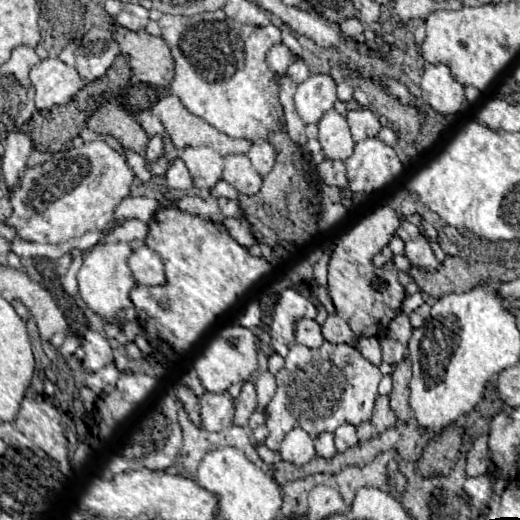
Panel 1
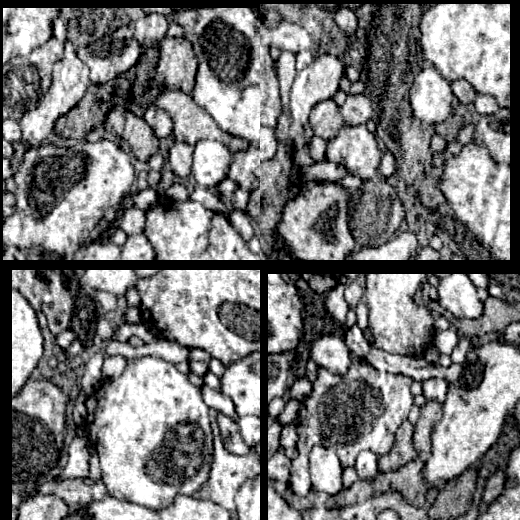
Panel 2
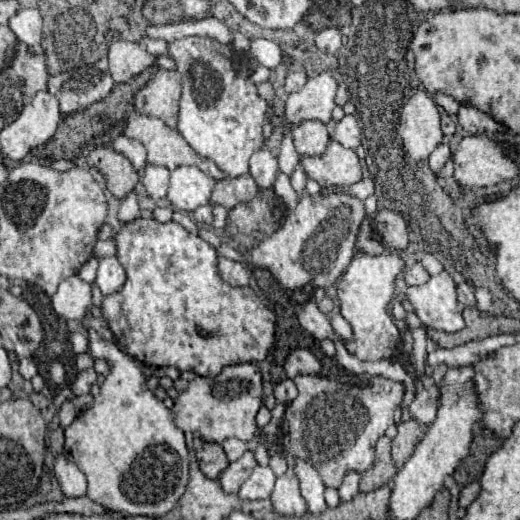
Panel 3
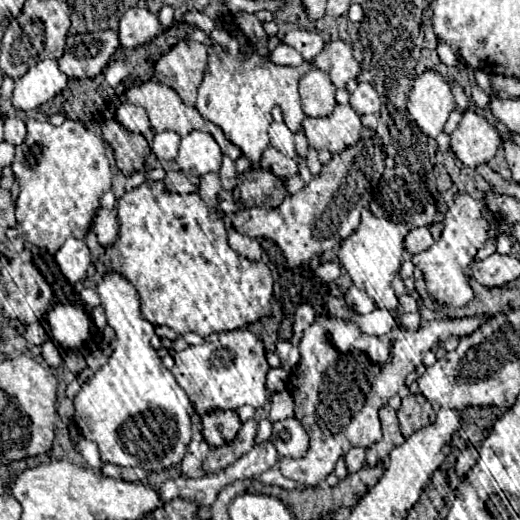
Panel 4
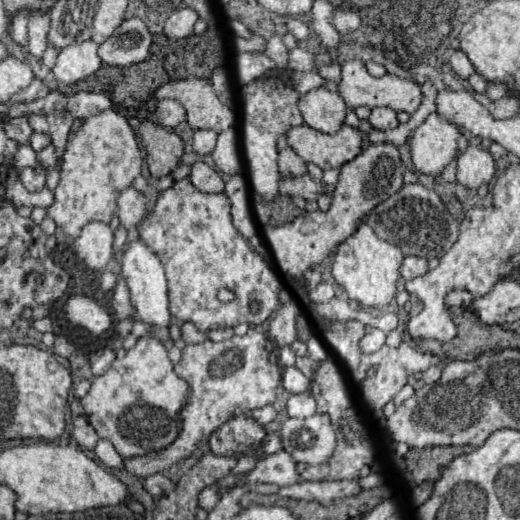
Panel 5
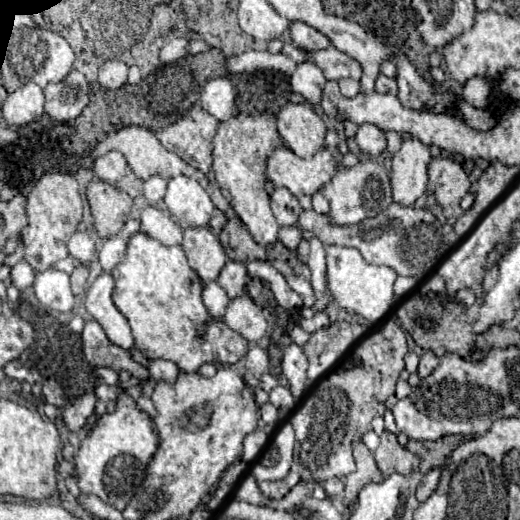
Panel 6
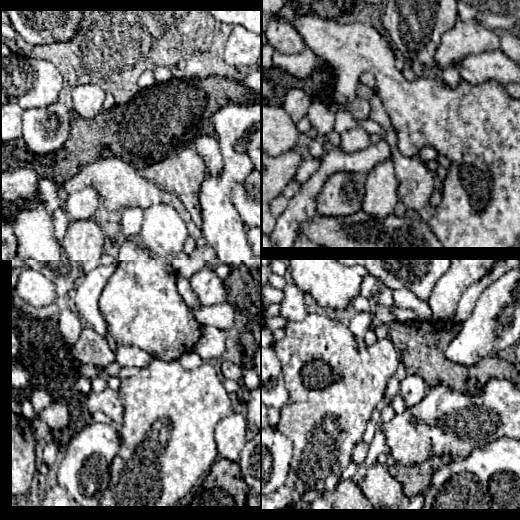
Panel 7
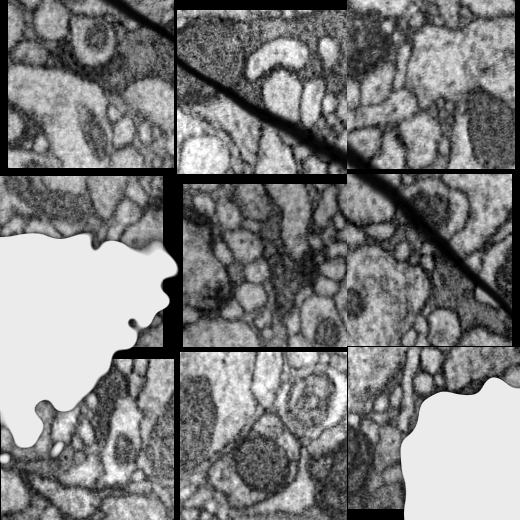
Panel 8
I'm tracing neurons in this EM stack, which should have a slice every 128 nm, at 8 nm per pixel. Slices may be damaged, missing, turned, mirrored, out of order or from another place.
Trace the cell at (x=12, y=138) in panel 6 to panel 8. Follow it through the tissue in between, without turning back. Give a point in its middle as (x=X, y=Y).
(x=32, y=53)

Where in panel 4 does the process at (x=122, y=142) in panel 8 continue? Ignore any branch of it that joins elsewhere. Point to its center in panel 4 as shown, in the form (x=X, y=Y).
(x=135, y=119)

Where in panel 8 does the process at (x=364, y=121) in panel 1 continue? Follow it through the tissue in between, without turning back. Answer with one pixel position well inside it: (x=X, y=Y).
(x=377, y=87)

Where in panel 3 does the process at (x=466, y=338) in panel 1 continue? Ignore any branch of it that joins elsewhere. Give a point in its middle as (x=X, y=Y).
(x=422, y=478)

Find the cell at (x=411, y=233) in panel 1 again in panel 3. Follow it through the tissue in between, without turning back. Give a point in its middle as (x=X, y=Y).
(x=417, y=275)

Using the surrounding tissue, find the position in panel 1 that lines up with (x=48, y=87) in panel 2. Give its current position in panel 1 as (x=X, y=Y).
(x=28, y=91)

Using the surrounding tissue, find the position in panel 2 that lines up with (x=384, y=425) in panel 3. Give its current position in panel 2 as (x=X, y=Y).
(x=401, y=414)

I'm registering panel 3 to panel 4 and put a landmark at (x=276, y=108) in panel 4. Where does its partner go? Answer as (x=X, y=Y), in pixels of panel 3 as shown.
(x=263, y=142)

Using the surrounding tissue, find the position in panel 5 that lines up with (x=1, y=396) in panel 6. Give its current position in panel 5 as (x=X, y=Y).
(x=17, y=341)

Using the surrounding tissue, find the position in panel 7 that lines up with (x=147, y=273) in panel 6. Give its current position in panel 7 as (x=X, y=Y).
(x=135, y=273)

